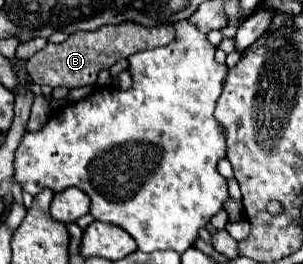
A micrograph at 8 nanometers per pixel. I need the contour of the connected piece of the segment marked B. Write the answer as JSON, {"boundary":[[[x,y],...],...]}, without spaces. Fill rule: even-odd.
{"boundary":[[[123,21],[119,25],[103,25],[97,31],[87,31],[87,33],[75,33],[61,45],[47,43],[45,49],[35,53],[25,69],[33,83],[37,85],[49,85],[49,87],[83,87],[83,85],[93,85],[97,81],[97,75],[101,69],[109,69],[113,63],[119,59],[127,59],[133,53],[153,49],[153,47],[163,47],[175,39],[175,29],[173,25],[159,25],[159,27],[143,27],[139,23]]]}

